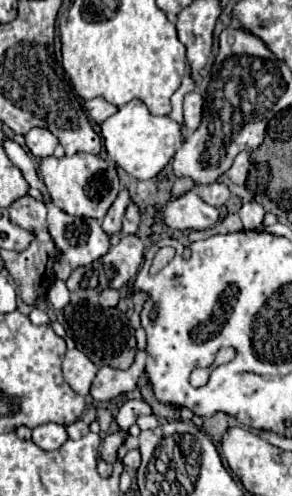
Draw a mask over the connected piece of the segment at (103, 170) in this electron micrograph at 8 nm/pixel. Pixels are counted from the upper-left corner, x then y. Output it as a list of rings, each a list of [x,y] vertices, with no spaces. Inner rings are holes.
[[[76,153],[72,157],[44,157],[40,161],[40,177],[46,183],[50,197],[56,207],[66,211],[68,215],[78,217],[94,217],[104,219],[110,205],[118,197],[120,191],[120,179],[116,173],[116,167],[104,161],[98,155],[90,153]]]

